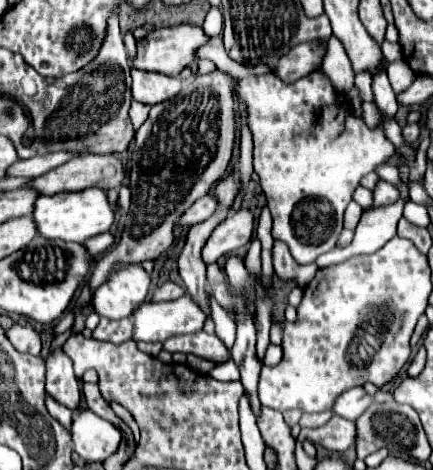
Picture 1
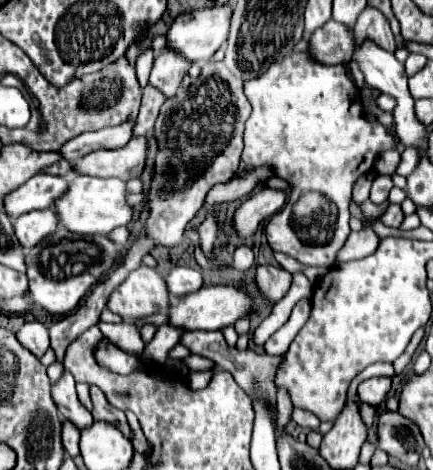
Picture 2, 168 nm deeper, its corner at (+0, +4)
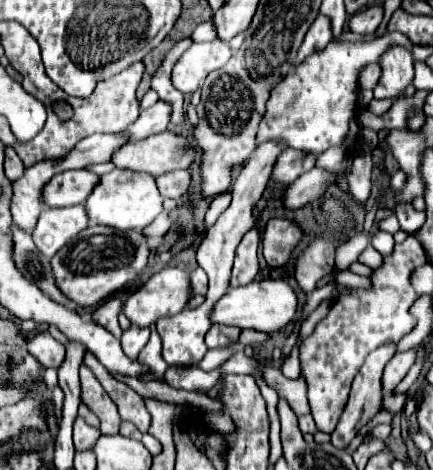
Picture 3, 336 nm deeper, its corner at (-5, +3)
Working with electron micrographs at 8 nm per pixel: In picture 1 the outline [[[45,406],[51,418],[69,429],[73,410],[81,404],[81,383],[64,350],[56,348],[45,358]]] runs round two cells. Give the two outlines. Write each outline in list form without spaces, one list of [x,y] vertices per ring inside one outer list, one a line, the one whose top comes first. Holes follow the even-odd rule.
[[[56,348],[45,358],[45,393],[70,410],[81,404],[81,383],[73,370],[73,363],[64,350]]]
[[[45,393],[45,406],[51,418],[57,420],[59,424],[62,424],[62,426],[66,427],[67,429],[71,427],[73,410],[70,410],[70,408],[60,404],[60,402],[56,401],[56,399],[52,397],[52,395],[47,393]]]

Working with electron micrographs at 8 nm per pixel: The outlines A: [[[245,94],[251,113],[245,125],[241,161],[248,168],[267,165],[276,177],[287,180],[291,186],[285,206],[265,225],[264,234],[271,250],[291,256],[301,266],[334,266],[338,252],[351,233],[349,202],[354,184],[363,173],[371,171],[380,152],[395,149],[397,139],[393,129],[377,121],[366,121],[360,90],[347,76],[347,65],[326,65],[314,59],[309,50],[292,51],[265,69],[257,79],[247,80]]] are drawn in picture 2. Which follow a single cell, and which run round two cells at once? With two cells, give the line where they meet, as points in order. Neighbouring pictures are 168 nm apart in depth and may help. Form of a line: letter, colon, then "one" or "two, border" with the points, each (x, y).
A: one

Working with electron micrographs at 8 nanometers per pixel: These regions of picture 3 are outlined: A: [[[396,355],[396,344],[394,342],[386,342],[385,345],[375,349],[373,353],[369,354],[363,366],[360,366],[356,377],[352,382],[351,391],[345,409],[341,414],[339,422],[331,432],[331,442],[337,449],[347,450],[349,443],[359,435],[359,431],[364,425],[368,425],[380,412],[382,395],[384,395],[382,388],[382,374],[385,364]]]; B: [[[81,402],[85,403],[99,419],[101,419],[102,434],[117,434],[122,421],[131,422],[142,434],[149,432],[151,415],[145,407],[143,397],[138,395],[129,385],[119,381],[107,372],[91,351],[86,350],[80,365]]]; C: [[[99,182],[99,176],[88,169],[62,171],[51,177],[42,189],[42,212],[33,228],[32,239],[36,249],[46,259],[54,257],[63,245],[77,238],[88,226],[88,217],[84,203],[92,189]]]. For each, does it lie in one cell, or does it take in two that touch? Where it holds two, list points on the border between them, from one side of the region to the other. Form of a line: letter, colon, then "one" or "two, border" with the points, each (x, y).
A: one
B: two, border (82, 364), (92, 372), (112, 400), (122, 420)
C: two, border (83, 204), (79, 203), (62, 207), (45, 205), (43, 207)

